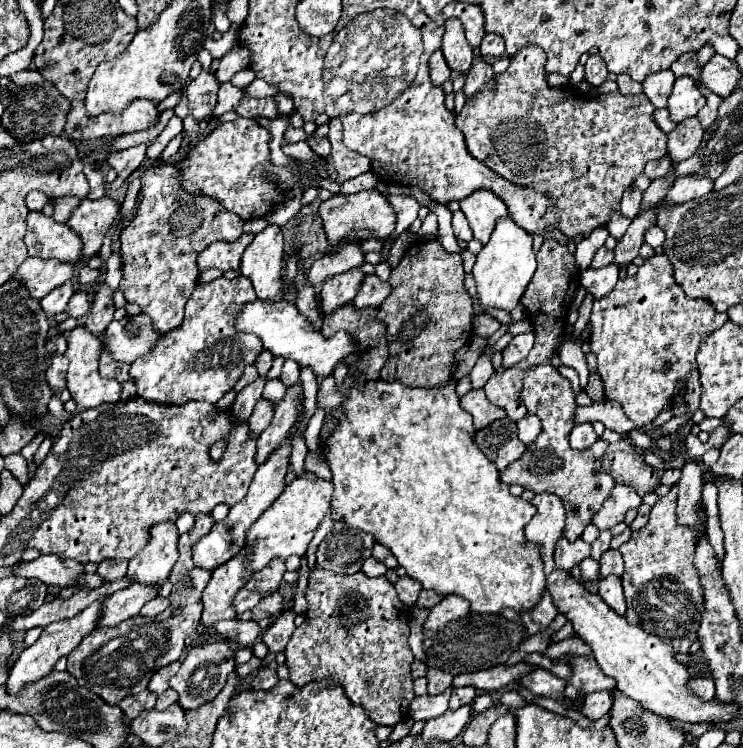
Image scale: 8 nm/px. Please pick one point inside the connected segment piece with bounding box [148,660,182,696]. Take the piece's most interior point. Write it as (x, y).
(159, 683)

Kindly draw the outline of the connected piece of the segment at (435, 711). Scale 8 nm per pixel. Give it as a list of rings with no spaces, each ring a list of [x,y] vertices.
[[[450,690],[438,694],[438,696],[420,696],[420,698],[414,698],[412,700],[412,706],[410,706],[410,718],[412,720],[430,720],[430,718],[436,718],[440,714],[444,714],[448,710],[448,700],[450,700]]]

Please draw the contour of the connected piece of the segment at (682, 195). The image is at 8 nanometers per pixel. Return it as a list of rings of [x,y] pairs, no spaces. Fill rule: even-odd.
[[[686,176],[686,178],[676,178],[676,182],[670,186],[666,198],[662,200],[662,206],[676,206],[690,202],[694,198],[702,198],[712,190],[712,180],[704,176]]]

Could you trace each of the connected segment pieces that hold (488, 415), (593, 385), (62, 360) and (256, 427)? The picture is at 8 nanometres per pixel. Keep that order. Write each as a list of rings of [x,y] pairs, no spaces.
[[[470,390],[466,396],[460,398],[460,406],[472,414],[474,418],[474,428],[480,430],[488,424],[492,424],[494,420],[506,418],[506,410],[490,404],[490,400],[486,398],[484,390]]]
[[[594,372],[590,374],[590,380],[588,380],[588,386],[586,386],[586,394],[594,400],[594,402],[600,402],[604,398],[604,388],[602,388],[602,380],[600,376]]]
[[[54,354],[52,356],[52,364],[46,372],[46,380],[50,384],[50,388],[54,390],[54,396],[60,398],[62,402],[70,400],[70,392],[66,388],[66,370],[68,370],[68,360],[66,356],[58,356]]]
[[[266,398],[258,400],[258,404],[254,406],[254,412],[252,412],[250,420],[248,420],[250,422],[250,432],[254,436],[258,436],[270,424],[272,414],[274,414],[274,404],[270,404],[270,400],[266,400]]]

